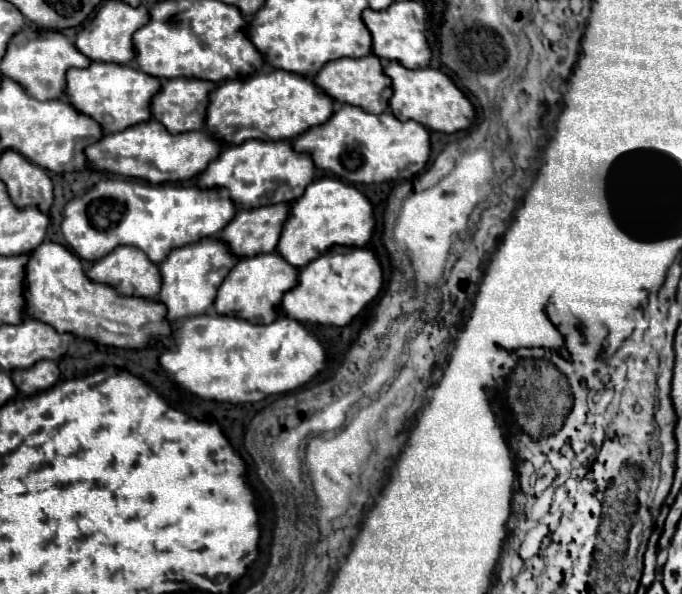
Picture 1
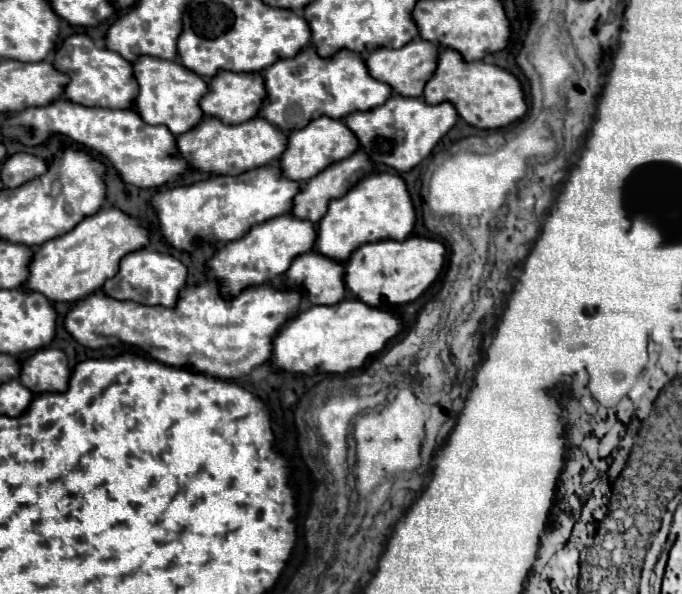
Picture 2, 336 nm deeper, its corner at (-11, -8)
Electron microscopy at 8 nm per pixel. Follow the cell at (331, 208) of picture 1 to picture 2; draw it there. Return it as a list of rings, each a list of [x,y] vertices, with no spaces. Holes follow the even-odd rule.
[[[390,172],[370,174],[354,184],[342,198],[330,202],[326,216],[316,226],[316,252],[336,262],[346,262],[362,244],[408,238],[414,222],[416,212],[404,180]]]

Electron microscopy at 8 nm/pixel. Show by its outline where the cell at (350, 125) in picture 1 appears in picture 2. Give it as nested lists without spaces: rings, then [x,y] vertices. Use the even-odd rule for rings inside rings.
[[[392,94],[384,104],[368,112],[354,112],[346,116],[344,124],[354,132],[354,136],[358,138],[358,148],[368,156],[372,164],[382,164],[394,168],[396,172],[410,172],[426,156],[430,156],[434,146],[456,124],[456,120],[458,114],[448,102],[430,106],[422,98],[404,98]]]

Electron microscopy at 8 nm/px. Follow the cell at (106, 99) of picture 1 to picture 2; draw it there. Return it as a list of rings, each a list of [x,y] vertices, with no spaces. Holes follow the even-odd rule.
[[[140,56],[134,64],[134,80],[138,82],[138,96],[134,98],[134,110],[142,116],[146,124],[162,124],[174,136],[188,132],[202,120],[202,112],[198,100],[208,90],[206,82],[196,76],[194,72],[186,70],[178,62],[170,60],[156,60],[152,56]]]

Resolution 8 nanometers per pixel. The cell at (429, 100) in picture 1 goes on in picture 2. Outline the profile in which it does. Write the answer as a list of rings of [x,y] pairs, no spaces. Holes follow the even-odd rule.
[[[442,50],[438,56],[438,68],[434,76],[426,82],[424,88],[424,100],[432,106],[450,102],[458,114],[464,118],[466,124],[480,128],[480,130],[492,130],[508,126],[510,122],[522,118],[526,114],[526,102],[520,88],[520,82],[510,72],[484,64],[484,62],[464,62],[458,52]]]

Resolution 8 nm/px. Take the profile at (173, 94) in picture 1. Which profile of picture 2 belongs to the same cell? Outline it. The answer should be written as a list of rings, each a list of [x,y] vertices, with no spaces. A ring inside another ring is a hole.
[[[220,70],[214,78],[208,80],[208,92],[200,100],[200,110],[206,116],[214,116],[224,124],[242,124],[256,116],[264,100],[264,78],[262,74],[236,74]]]

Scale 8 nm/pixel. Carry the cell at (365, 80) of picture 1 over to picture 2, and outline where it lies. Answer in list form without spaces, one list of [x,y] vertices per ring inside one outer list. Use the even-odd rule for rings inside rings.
[[[416,38],[416,40],[408,42],[404,48],[398,48],[398,50],[380,48],[380,50],[370,52],[370,56],[366,58],[366,68],[368,68],[372,78],[388,84],[396,94],[408,96],[408,98],[420,98],[426,80],[436,70],[438,52],[440,52],[440,48],[436,44],[428,44],[426,40]]]

